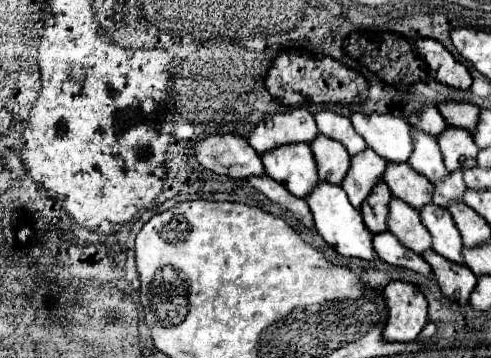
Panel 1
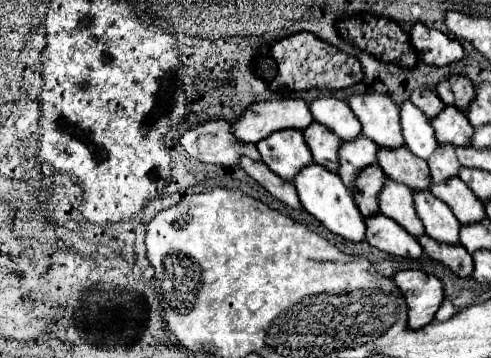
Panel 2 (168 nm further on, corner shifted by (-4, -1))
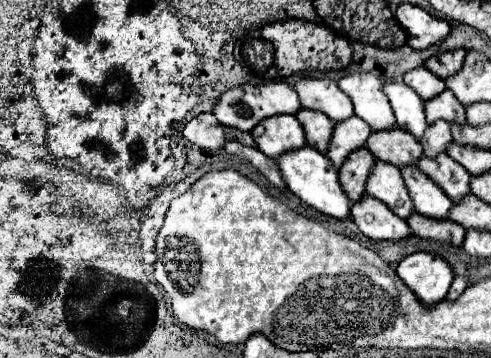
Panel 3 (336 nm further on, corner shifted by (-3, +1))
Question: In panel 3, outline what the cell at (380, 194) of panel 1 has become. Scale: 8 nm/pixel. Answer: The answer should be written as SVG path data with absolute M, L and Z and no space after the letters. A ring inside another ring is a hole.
M367 148L353 152L339 170L339 180L351 202L359 202L365 196L365 184L375 166L375 158Z

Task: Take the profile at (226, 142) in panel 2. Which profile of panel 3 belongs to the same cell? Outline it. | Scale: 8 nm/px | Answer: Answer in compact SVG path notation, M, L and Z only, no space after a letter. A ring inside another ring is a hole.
M211 112L209 114L199 114L191 122L187 122L187 126L183 128L183 136L191 144L199 146L205 152L223 148L223 144L227 140L239 140L241 144L251 146L251 148L255 146L255 140L249 132L233 130L233 128L227 128L227 126L219 124L219 120L215 120L215 116Z

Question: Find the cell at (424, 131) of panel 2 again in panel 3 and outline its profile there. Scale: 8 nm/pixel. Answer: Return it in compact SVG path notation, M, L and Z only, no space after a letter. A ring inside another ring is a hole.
M403 82L385 84L383 92L387 94L387 98L391 102L391 108L397 118L397 126L405 128L405 132L409 132L417 140L421 140L427 130L423 100L415 94L413 88L409 88Z

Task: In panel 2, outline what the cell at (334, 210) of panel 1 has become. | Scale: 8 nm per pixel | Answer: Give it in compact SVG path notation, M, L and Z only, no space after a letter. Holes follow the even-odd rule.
M312 162L308 166L304 166L296 176L294 176L294 186L296 192L300 196L302 206L314 216L318 218L330 232L346 238L346 240L354 240L360 242L364 240L364 216L360 214L354 198L352 198L352 190L348 190L342 180L338 178L338 174L326 170L324 166Z

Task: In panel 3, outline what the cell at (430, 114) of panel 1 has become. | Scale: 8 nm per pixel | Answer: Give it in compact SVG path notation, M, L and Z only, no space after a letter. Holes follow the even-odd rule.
M417 68L413 72L407 72L407 76L403 78L405 78L405 84L411 86L423 100L431 100L447 88L445 82L439 80L435 74L431 74L427 68Z

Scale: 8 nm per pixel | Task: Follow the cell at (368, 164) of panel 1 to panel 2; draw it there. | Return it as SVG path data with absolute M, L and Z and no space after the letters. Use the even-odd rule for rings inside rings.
M358 136L354 140L342 142L340 152L338 152L338 176L340 180L352 188L352 182L358 174L358 170L362 170L364 166L376 164L376 154L378 154L378 146L366 138L366 136Z

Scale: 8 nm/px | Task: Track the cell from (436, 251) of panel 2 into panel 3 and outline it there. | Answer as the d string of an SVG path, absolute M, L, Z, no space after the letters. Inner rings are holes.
M413 216L407 220L411 232L423 240L437 240L437 242L451 242L451 246L461 248L465 240L465 230L451 222L451 220L427 220L425 216Z

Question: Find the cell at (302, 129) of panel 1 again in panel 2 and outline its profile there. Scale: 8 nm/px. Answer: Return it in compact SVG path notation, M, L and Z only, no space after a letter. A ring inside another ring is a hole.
M280 98L280 100L264 100L250 104L240 118L232 124L232 134L242 142L260 142L268 134L284 128L304 130L310 126L312 114L308 104L300 98Z

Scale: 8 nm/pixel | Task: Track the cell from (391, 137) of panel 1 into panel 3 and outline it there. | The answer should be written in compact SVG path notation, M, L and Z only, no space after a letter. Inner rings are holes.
M349 74L341 78L339 88L351 98L355 106L355 114L365 120L373 132L391 130L395 124L395 116L391 112L389 100L383 92L383 82L373 74Z

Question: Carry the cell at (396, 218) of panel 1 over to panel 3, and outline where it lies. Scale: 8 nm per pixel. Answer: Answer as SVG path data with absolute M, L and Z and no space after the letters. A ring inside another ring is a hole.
M377 160L367 180L367 194L387 204L403 220L407 220L413 214L413 204L403 184L401 170L397 166Z

